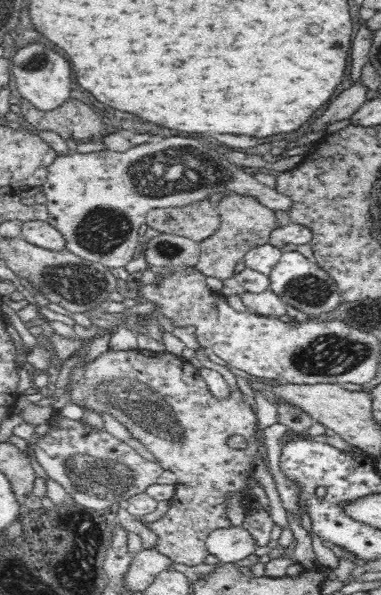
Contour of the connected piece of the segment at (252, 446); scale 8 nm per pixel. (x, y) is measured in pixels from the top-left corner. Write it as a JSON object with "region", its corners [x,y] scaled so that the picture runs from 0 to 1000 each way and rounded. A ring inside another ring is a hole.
{"region":[[[139,558],[129,561],[129,565],[115,566],[118,576],[134,576],[139,585],[139,602],[147,603],[157,612],[157,620],[165,615],[168,608],[184,605],[189,600],[202,598],[207,607],[189,617],[186,627],[181,630],[181,640],[171,649],[171,661],[181,661],[181,677],[192,677],[205,681],[215,687],[231,687],[234,691],[247,691],[262,701],[270,697],[294,697],[297,704],[307,706],[307,711],[325,713],[325,716],[344,728],[349,738],[360,738],[370,745],[370,751],[386,755],[386,760],[402,765],[412,773],[412,778],[425,785],[425,790],[449,792],[467,803],[462,832],[449,845],[449,855],[425,872],[417,876],[407,876],[407,879],[396,879],[386,882],[386,886],[402,892],[402,896],[412,896],[415,908],[409,911],[409,923],[417,929],[446,936],[454,943],[480,948],[480,950],[522,950],[522,946],[533,946],[538,943],[538,936],[543,936],[543,921],[538,916],[538,906],[554,892],[591,887],[606,884],[606,876],[596,872],[596,862],[591,859],[593,849],[585,842],[588,830],[627,825],[635,827],[635,822],[643,818],[646,810],[659,803],[656,797],[661,795],[661,776],[667,775],[667,766],[677,761],[677,745],[667,739],[667,724],[669,714],[675,711],[675,699],[669,699],[672,691],[661,686],[664,681],[654,679],[643,669],[638,669],[638,662],[625,654],[606,654],[601,650],[601,664],[591,664],[585,671],[575,671],[564,667],[546,652],[543,642],[530,635],[530,630],[520,625],[520,620],[499,608],[480,603],[470,597],[454,597],[438,590],[430,592],[402,592],[394,588],[365,588],[365,587],[339,587],[333,590],[323,590],[320,587],[281,587],[244,605],[231,607],[228,592],[234,585],[223,590],[213,590],[218,585],[218,571],[207,568],[178,568],[171,565],[160,565],[150,561],[150,558]],[[612,731],[633,731],[640,734],[643,743],[648,743],[648,751],[640,755],[617,755],[606,753],[598,748],[598,739],[612,734]]]}

